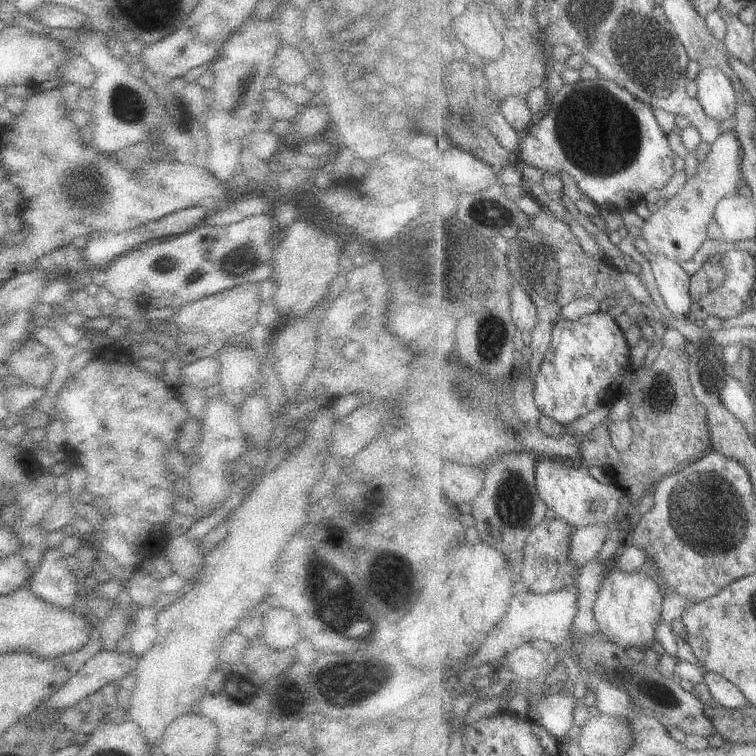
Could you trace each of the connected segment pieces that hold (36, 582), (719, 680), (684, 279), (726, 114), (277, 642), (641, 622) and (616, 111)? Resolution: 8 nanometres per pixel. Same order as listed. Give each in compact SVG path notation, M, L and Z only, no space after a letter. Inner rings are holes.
M48 547L46 554L42 556L40 568L29 578L30 590L48 604L54 604L62 610L72 610L78 598L77 579L76 573L67 565L64 556L61 548L50 550Z
M706 673L705 681L708 686L715 704L725 706L729 709L740 709L751 704L748 697L731 680L720 673Z
M666 254L649 255L649 259L656 286L671 315L677 318L689 317L695 301L690 290L691 274Z
M706 67L696 79L697 98L710 118L724 122L736 115L738 90L729 74L720 68Z
M270 608L264 614L263 638L277 651L296 647L302 640L298 616L284 608Z
M620 557L613 562L612 570L608 572L606 580L600 587L600 592L595 604L599 630L610 641L619 644L622 648L645 646L652 649L653 642L658 642L656 626L664 620L665 592L656 582L656 578L648 576L642 569L636 572L626 572L619 565Z
M600 76L594 80L565 84L550 98L549 103L548 114L537 124L532 124L524 134L520 160L528 166L540 168L549 175L570 174L586 198L602 209L619 214L624 210L632 210L636 204L645 200L644 194L648 191L663 190L674 178L677 154L668 142L669 134L660 126L656 109L636 98L630 90Z

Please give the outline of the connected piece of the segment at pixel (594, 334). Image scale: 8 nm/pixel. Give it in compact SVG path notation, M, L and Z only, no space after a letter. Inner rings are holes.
M598 311L575 321L560 318L554 329L552 348L546 360L542 362L540 374L536 378L535 398L540 410L546 416L567 426L588 412L596 410L598 406L615 405L619 401L618 398L622 396L620 386L624 382L625 374L628 370L632 370L630 361L633 358L632 350L620 324L607 311Z

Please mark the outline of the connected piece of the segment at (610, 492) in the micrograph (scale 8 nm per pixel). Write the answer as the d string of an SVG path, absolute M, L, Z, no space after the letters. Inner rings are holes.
M544 457L543 460L537 463L537 486L542 500L554 511L555 518L562 518L562 520L570 522L572 526L576 526L578 529L592 524L608 524L612 519L619 519L623 514L622 510L628 508L624 504L626 495L622 488L614 483L610 485L602 484L600 480L596 480L590 474L589 469L590 466L585 465L574 468L574 466L568 465L567 462L562 462L561 459L549 457Z

